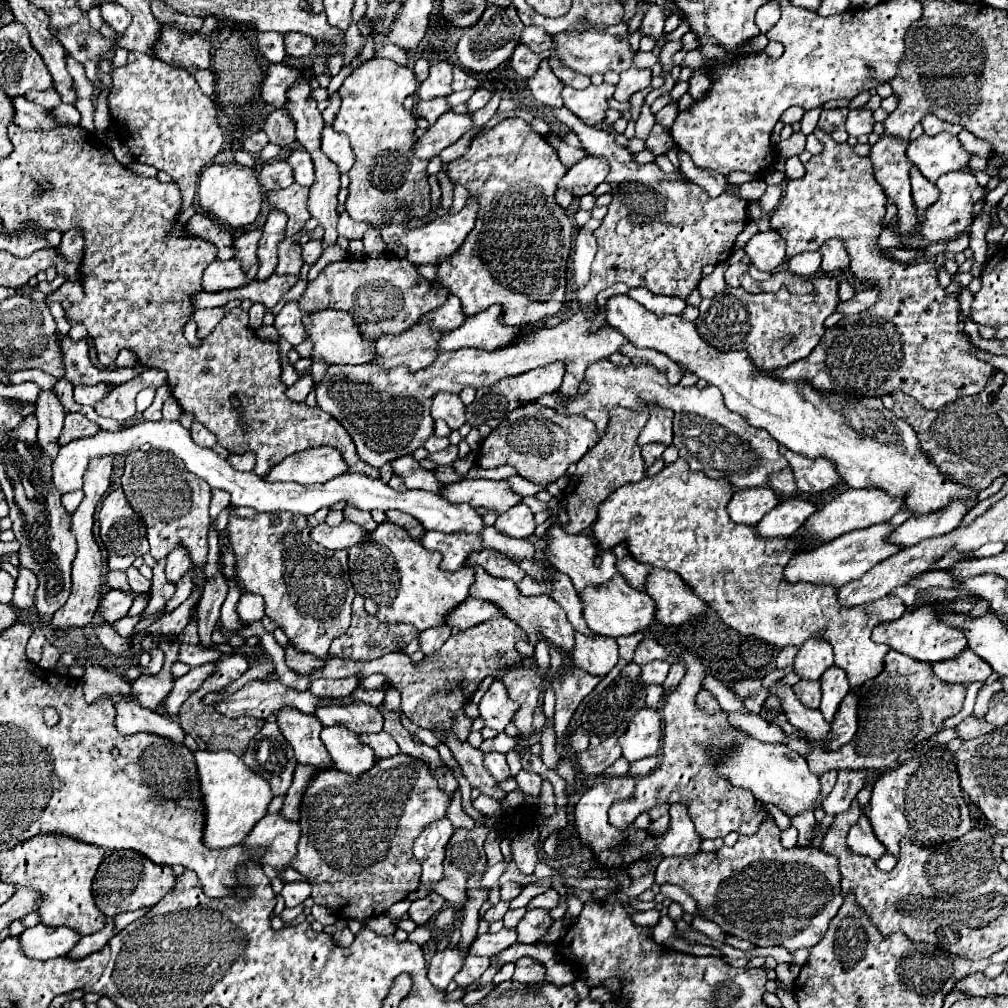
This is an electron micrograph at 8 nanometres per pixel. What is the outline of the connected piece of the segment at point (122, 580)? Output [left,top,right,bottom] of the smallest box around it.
[105,570,129,590]

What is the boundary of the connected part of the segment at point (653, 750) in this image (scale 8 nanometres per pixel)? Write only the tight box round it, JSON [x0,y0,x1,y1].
[619,708,661,762]

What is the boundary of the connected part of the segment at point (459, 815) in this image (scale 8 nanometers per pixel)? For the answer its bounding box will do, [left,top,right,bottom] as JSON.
[447,790,473,829]

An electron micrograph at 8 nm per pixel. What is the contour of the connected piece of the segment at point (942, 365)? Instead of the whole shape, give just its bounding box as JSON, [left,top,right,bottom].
[767,130,997,408]

